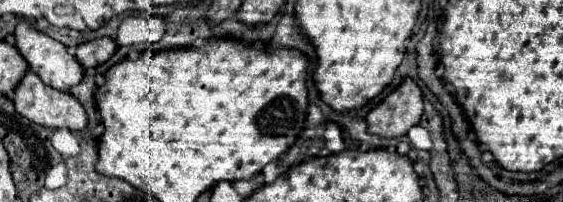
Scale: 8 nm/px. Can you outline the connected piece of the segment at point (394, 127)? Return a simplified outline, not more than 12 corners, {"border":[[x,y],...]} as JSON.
{"border":[[406,77],[366,115],[380,137],[406,135],[422,117],[422,91]]}

